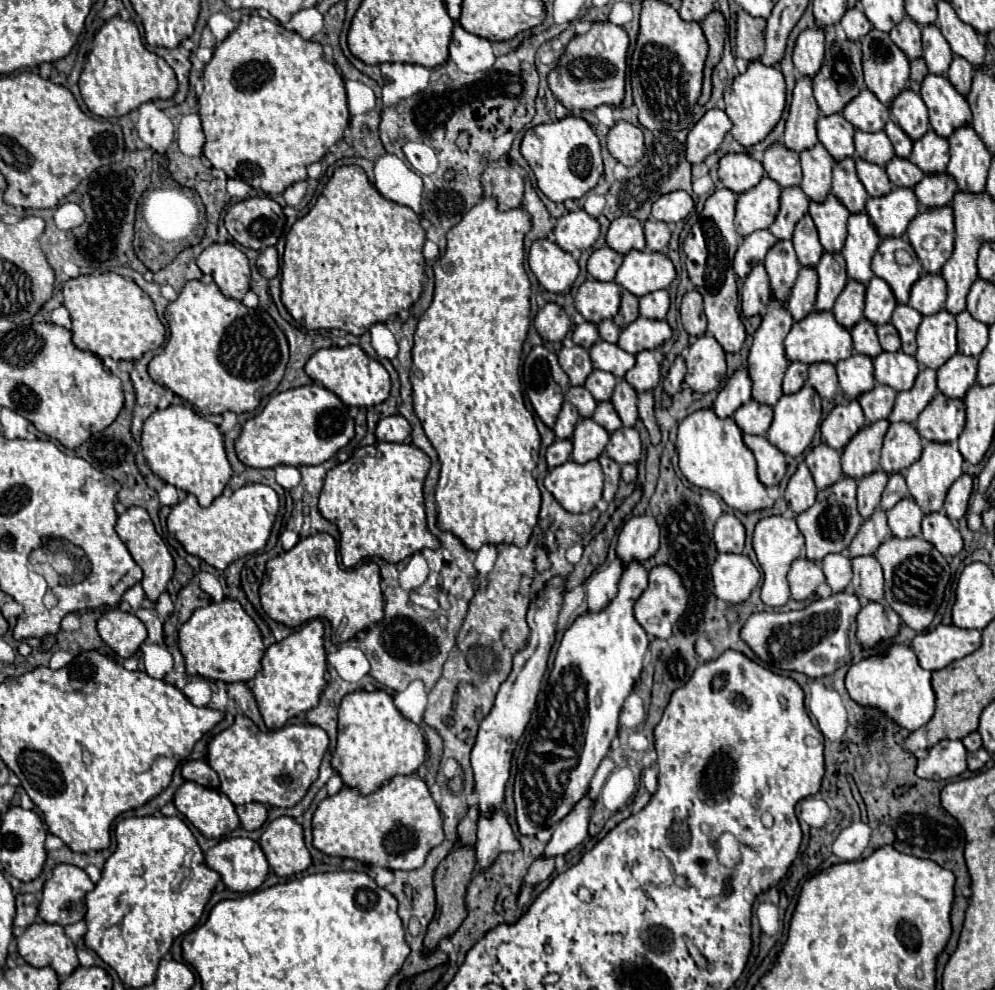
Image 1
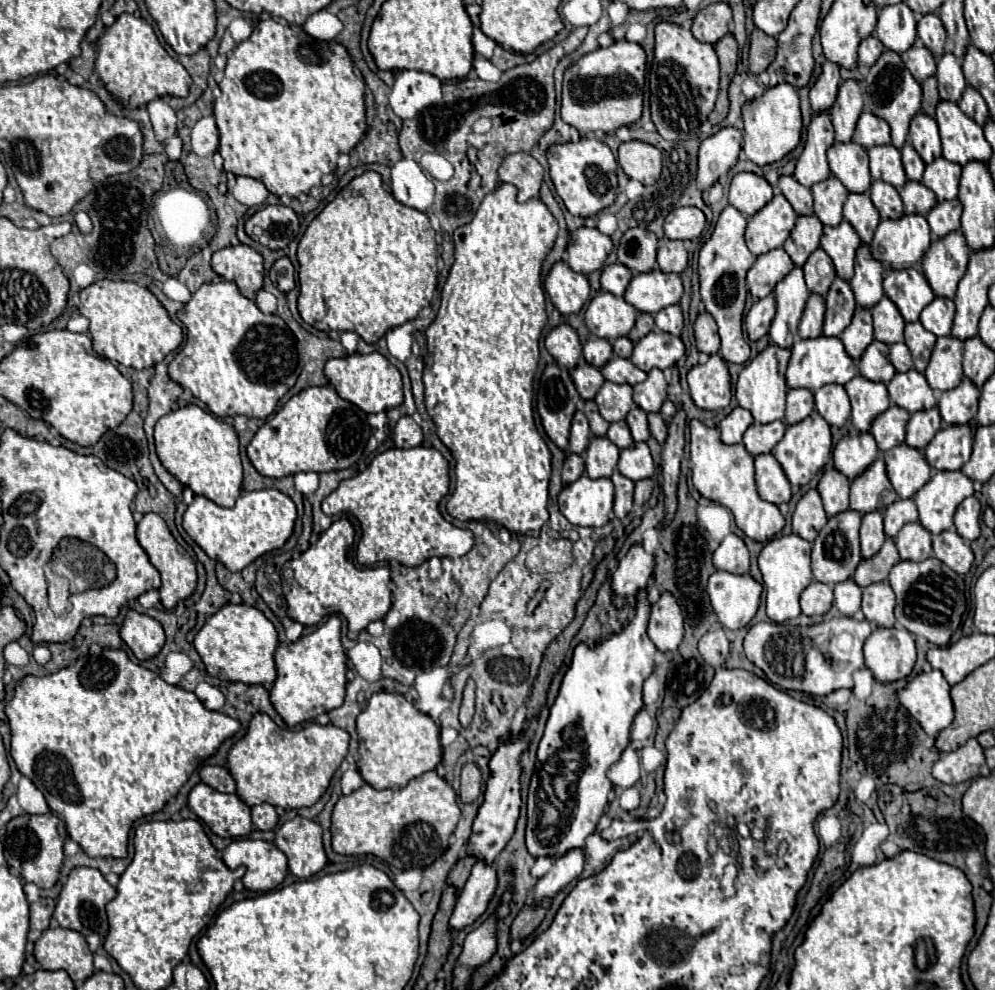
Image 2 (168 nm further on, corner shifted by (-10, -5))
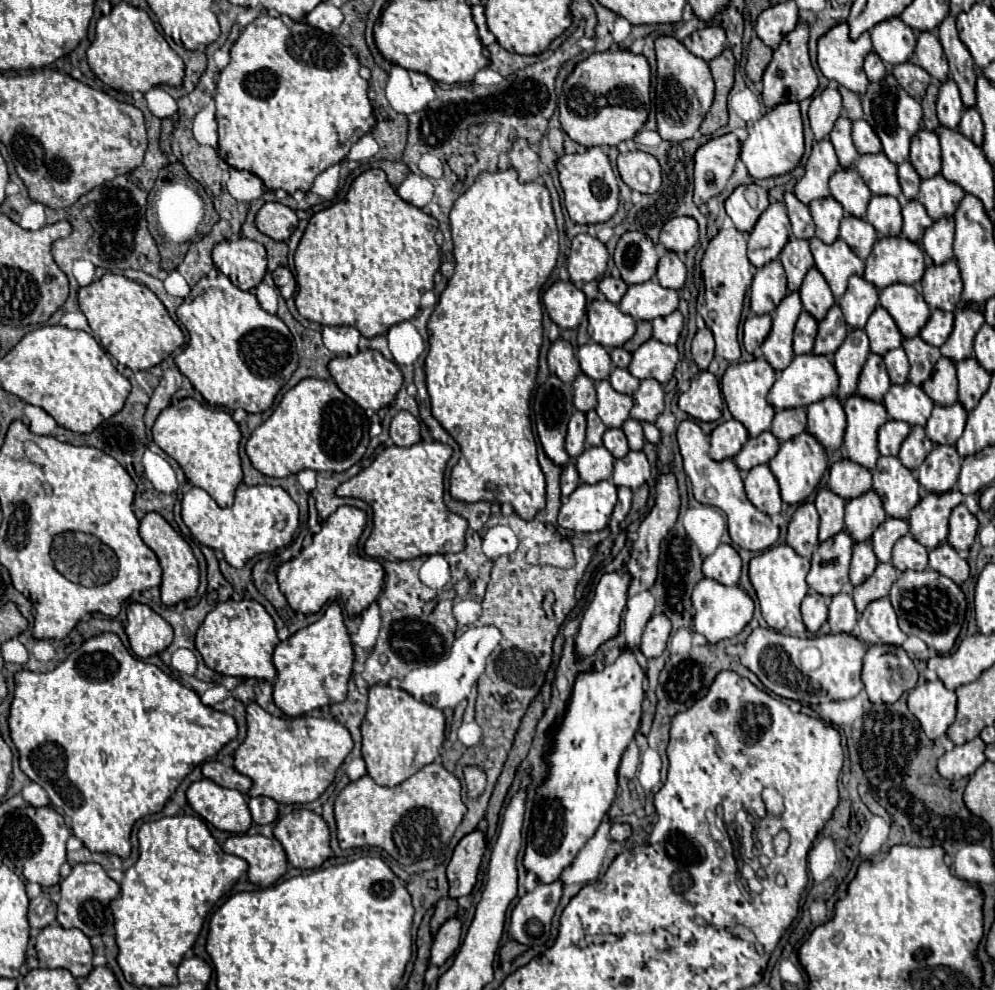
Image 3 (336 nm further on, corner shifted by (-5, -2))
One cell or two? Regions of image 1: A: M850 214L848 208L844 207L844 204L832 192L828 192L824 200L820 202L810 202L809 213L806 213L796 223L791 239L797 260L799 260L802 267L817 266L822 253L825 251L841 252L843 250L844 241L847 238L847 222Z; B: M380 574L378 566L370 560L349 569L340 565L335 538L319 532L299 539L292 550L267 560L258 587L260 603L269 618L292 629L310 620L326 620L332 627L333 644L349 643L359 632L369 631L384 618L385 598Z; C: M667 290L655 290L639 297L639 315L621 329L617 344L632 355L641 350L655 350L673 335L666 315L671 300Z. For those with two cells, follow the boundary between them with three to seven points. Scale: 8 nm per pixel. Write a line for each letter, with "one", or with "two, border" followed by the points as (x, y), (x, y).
A: two, border (809, 213), (815, 225), (821, 246), (825, 250)
B: one
C: two, border (638, 315), (652, 318), (665, 319)

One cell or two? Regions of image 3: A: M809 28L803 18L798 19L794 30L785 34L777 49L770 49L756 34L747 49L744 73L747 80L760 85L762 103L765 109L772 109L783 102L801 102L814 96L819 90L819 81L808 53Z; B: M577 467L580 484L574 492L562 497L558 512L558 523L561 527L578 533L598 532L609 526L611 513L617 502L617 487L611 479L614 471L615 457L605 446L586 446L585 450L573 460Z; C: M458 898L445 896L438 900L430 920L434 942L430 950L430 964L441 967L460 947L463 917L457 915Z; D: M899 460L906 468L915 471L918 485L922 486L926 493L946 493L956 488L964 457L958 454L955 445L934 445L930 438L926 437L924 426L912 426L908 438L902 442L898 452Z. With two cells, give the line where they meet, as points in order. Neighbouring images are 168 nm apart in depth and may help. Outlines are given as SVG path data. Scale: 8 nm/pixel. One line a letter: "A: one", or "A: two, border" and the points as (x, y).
A: two, border (774, 49), (771, 52), (771, 59), (762, 73), (759, 84)
B: two, border (610, 480), (601, 479), (595, 483), (580, 481)
C: two, border (456, 915), (449, 917), (433, 934)
D: two, border (934, 445), (924, 458), (915, 471)

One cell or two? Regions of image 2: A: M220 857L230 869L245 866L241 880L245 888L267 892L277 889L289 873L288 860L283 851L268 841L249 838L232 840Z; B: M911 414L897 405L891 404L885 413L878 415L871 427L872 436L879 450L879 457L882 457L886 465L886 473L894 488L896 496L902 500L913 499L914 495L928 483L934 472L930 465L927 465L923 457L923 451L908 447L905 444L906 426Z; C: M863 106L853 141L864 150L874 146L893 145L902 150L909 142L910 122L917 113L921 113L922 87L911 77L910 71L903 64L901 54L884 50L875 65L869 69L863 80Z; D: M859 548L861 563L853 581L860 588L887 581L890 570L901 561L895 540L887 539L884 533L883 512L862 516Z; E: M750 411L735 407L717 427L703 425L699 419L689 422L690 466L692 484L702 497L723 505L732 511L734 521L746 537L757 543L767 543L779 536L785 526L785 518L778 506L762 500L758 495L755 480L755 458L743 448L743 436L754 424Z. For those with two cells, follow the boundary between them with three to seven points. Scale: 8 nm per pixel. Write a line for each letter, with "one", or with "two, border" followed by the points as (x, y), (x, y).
A: one
B: two, border (904, 444), (898, 444), (887, 451), (879, 452)
C: two, border (864, 109), (869, 110), (888, 125), (891, 143)
D: two, border (886, 538), (874, 556), (861, 560)
E: two, border (717, 427), (719, 439), (723, 443), (742, 444)

